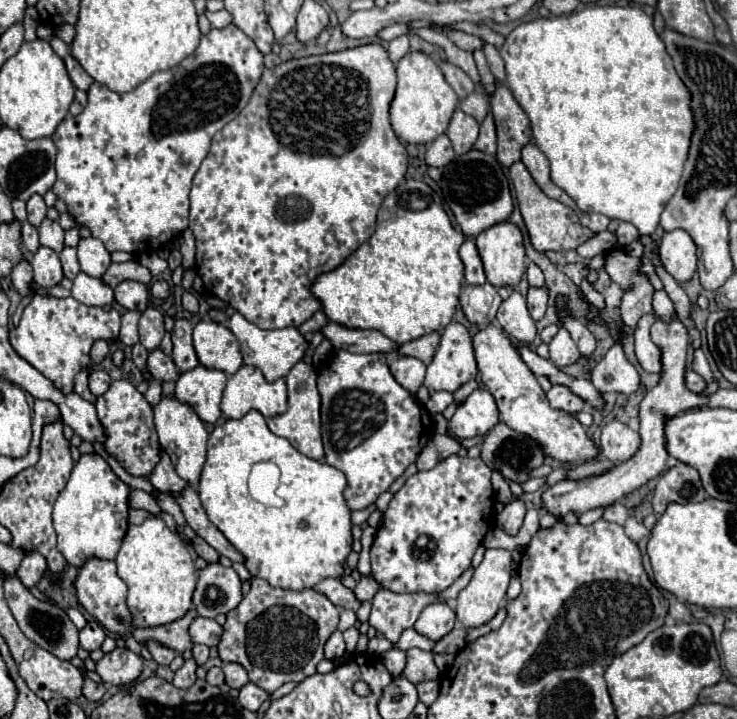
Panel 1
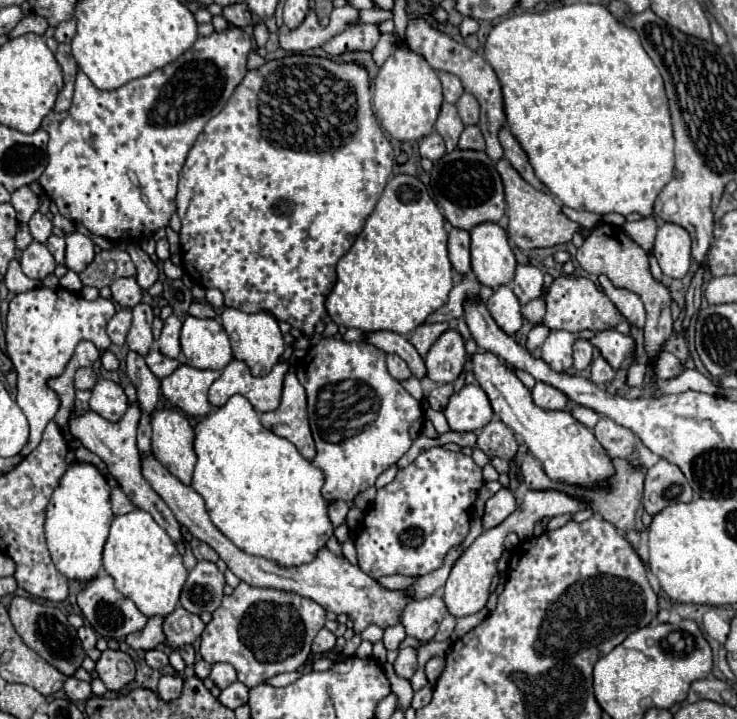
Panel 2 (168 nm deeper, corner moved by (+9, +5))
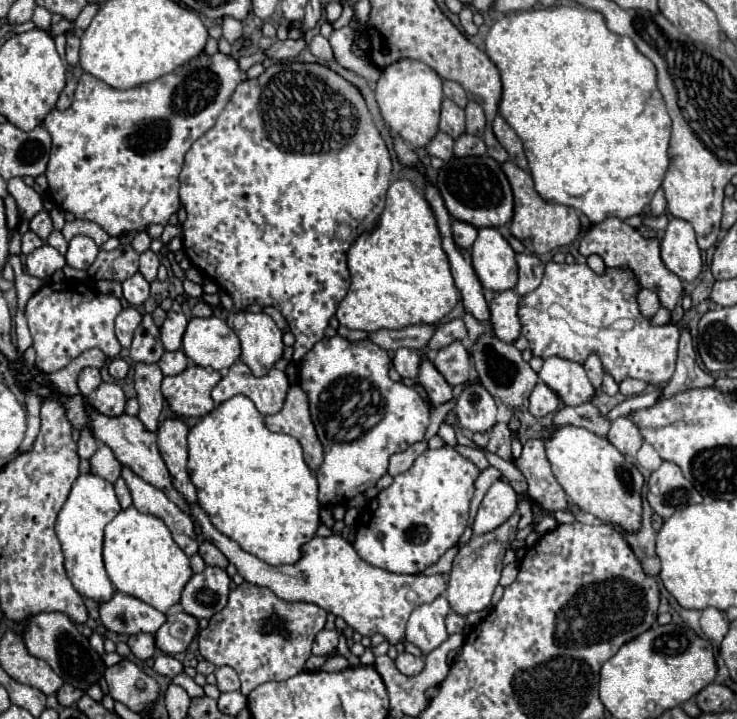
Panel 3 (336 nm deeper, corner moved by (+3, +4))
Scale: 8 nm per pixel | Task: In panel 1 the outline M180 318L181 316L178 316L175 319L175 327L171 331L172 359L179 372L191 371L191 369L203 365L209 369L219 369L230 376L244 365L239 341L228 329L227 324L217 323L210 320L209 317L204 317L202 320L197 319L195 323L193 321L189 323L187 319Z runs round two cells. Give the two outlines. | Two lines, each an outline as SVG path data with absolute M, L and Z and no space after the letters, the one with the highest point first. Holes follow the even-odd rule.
M178 316L171 331L171 340L173 342L172 359L175 362L179 372L191 371L200 365L195 347L193 347L192 331L193 321L189 323L187 319L180 319Z
M204 317L202 320L197 319L193 326L193 347L200 365L219 369L227 376L233 375L244 365L239 341L227 324Z

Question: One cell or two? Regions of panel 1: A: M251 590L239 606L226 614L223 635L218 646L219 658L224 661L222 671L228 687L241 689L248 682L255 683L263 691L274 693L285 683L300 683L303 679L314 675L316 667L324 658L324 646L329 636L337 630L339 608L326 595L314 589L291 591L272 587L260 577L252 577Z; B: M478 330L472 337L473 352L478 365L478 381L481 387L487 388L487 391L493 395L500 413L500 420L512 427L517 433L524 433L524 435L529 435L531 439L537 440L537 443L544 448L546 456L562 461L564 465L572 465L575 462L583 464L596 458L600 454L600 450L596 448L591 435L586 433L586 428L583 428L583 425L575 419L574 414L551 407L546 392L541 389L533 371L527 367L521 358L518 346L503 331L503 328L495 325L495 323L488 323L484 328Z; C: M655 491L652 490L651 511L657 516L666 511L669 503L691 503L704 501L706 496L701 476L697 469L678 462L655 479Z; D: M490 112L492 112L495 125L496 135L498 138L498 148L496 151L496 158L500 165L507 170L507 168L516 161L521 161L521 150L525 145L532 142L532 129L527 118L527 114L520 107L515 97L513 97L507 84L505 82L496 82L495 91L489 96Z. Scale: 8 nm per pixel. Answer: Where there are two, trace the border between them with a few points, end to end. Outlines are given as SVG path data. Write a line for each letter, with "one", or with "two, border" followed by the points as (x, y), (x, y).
A: two, border (224, 662), (237, 662), (247, 673), (249, 681)
B: one
C: one
D: one

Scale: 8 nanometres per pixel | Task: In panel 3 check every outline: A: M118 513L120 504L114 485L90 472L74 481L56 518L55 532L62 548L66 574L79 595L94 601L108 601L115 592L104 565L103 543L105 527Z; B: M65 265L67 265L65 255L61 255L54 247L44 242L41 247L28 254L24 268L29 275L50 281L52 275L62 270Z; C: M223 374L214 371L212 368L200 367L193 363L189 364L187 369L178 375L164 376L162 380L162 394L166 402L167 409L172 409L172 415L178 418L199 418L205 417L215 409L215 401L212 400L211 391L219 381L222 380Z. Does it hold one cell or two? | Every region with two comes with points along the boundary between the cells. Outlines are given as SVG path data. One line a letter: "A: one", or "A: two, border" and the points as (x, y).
A: one
B: one
C: one

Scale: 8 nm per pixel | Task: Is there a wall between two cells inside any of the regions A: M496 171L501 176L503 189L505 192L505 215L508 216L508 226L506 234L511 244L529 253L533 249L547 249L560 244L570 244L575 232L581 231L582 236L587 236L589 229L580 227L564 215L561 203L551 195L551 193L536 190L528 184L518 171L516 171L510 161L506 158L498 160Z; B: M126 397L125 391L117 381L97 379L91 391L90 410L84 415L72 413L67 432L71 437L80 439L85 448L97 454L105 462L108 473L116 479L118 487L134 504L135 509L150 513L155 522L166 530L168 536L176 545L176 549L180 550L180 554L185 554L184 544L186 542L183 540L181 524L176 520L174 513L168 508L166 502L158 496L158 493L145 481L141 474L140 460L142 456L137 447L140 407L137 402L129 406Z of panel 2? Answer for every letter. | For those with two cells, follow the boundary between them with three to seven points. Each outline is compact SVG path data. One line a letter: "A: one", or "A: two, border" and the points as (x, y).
A: one
B: two, border (129, 406), (116, 421), (109, 421), (99, 413), (92, 409), (90, 410)

